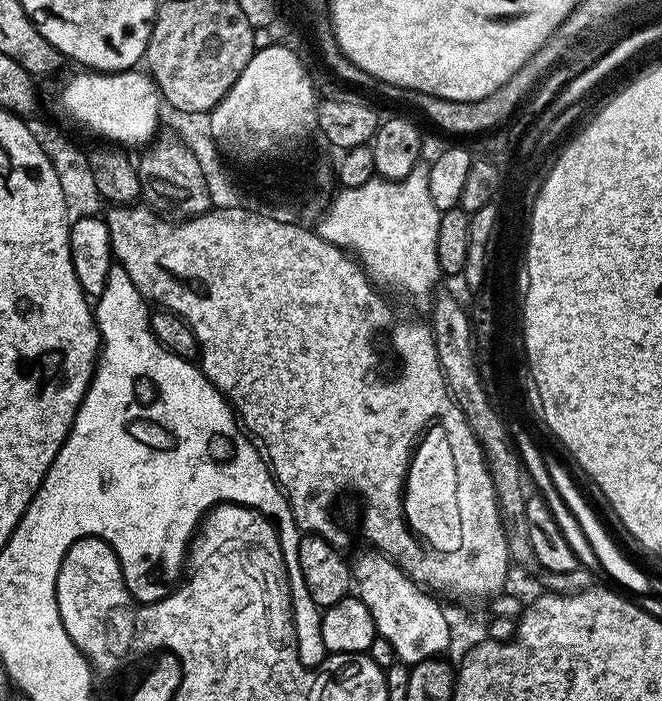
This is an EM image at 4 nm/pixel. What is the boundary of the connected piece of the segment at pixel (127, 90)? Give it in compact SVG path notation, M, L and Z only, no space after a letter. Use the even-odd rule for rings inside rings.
M80 70L80 73L65 86L60 100L64 103L65 110L82 127L89 128L94 135L105 136L116 144L147 145L157 135L155 132L160 124L162 97L160 89L156 87L147 71ZM148 139L150 140L147 142Z

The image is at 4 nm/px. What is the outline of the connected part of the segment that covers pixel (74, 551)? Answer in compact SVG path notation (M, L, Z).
M84 537L71 544L59 567L54 595L59 604L63 628L74 643L86 640L86 628L94 626L90 625L90 620L94 620L96 624L102 622L102 596L106 596L106 590L118 590L118 583L121 581L121 568L116 552L106 541Z

